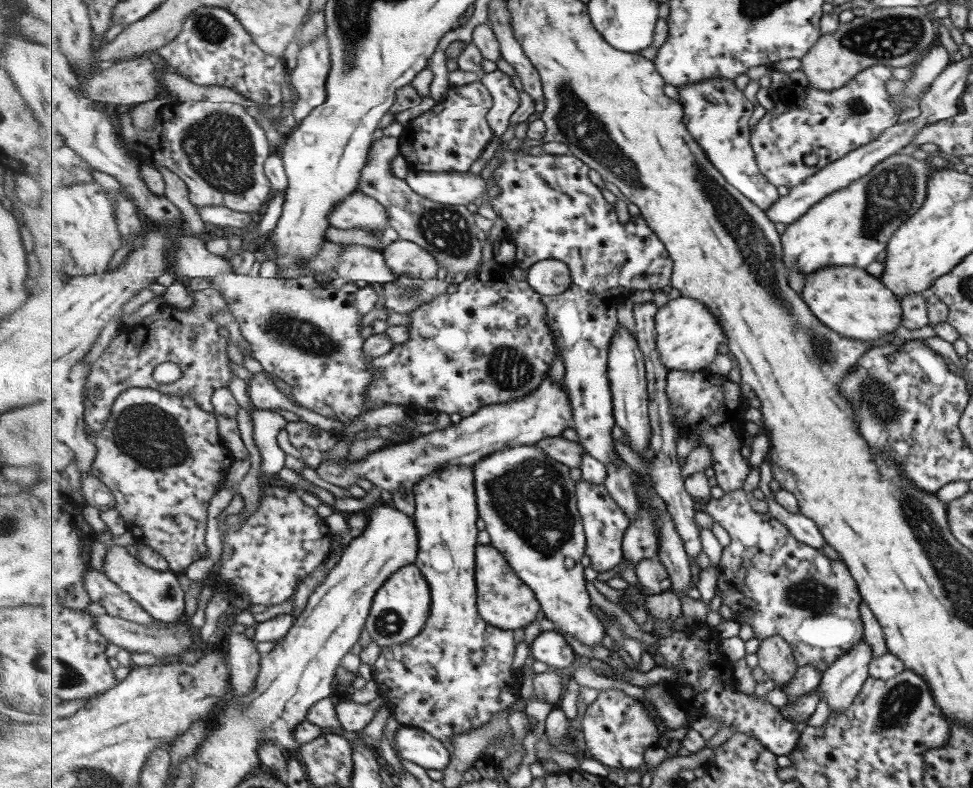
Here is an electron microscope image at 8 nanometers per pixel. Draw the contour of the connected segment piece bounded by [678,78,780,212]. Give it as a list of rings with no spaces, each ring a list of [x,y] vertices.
[[[717,78],[695,85],[679,86],[679,100],[684,106],[684,122],[701,144],[711,162],[719,169],[727,181],[738,188],[746,198],[755,202],[765,212],[779,201],[779,192],[759,168],[752,146],[750,127],[755,107],[745,94],[730,79]]]

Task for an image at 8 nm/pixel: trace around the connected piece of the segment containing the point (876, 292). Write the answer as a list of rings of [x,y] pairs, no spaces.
[[[827,266],[815,270],[805,275],[805,288],[801,296],[829,330],[845,338],[872,345],[885,343],[893,330],[901,326],[900,299],[861,267]]]

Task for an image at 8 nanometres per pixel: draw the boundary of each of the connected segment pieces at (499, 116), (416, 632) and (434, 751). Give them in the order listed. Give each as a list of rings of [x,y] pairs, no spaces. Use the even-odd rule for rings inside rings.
[[[501,70],[484,74],[479,81],[488,88],[494,99],[494,106],[489,112],[488,121],[495,135],[500,137],[507,132],[509,122],[511,122],[509,118],[513,116],[513,112],[521,106],[519,92],[513,88],[511,76],[507,76]]]
[[[413,564],[393,574],[377,592],[365,630],[380,648],[397,646],[419,636],[432,614],[432,587],[420,568]]]
[[[401,726],[394,743],[402,758],[426,770],[443,771],[452,760],[451,752],[443,740],[417,727]]]

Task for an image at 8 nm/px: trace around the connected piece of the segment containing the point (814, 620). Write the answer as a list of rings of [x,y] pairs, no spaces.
[[[743,489],[727,492],[727,494],[725,494],[723,498],[719,498],[719,500],[717,500],[717,498],[709,498],[706,501],[705,510],[715,522],[729,532],[731,538],[730,544],[723,548],[721,560],[719,565],[716,566],[716,570],[718,579],[717,589],[721,592],[721,601],[723,604],[728,605],[733,612],[732,619],[746,621],[752,627],[754,637],[761,641],[765,640],[765,638],[777,636],[785,638],[795,651],[799,666],[815,665],[820,671],[827,669],[833,661],[837,660],[837,657],[844,656],[845,653],[849,652],[849,649],[853,648],[853,645],[860,642],[861,638],[864,636],[863,622],[859,614],[861,598],[855,580],[852,578],[851,572],[848,571],[848,568],[843,562],[829,560],[829,558],[821,554],[821,550],[816,547],[808,546],[805,542],[799,541],[799,539],[789,531],[789,527],[785,525],[784,522],[781,522],[780,519],[775,518],[770,512],[755,512],[747,499],[747,491]]]

